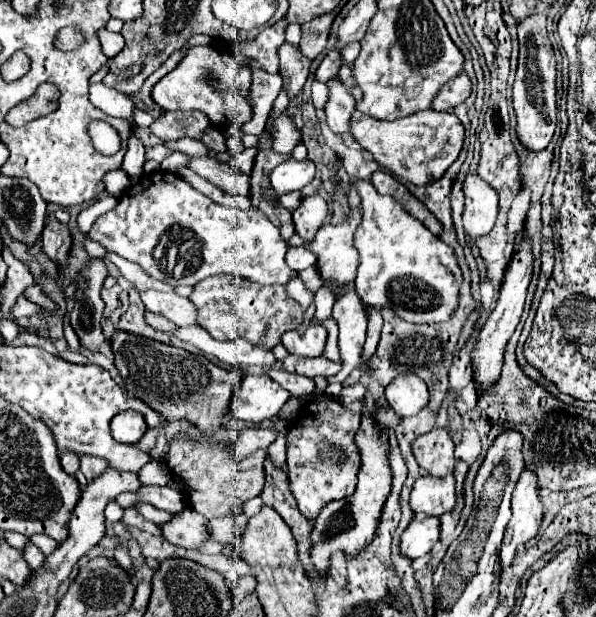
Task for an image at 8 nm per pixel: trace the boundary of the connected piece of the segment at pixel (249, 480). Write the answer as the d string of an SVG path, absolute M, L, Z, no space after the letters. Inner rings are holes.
M182 437L172 441L170 445L170 459L168 467L174 475L184 479L184 499L186 503L206 515L208 519L215 517L229 516L231 513L242 513L242 505L258 497L264 489L264 455L266 451L256 451L248 455L244 461L234 461L230 457L230 451L220 445L202 445L202 443L192 443Z

